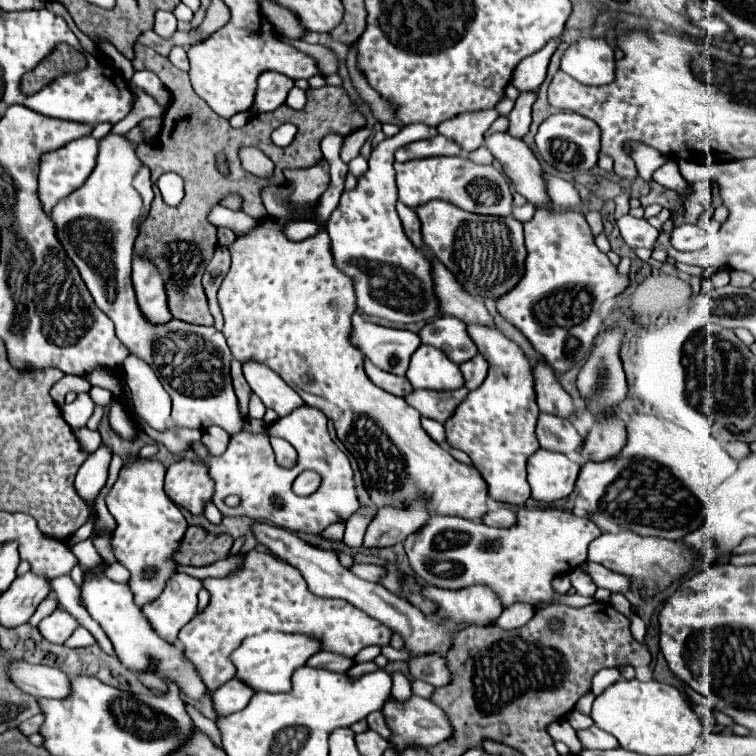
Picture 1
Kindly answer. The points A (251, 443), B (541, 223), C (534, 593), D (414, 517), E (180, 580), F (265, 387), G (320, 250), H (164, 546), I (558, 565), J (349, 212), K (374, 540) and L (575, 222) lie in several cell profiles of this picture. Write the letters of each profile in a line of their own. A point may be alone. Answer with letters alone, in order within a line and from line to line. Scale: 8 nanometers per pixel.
A
B L
C I
D K
E
F
G
H
J

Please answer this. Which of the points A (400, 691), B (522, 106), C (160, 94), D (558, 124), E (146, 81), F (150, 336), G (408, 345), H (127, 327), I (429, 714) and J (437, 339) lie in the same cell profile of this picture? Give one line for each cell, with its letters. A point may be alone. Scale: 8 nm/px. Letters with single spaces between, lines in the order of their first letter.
A
B
C E
D
F H
G
I
J

